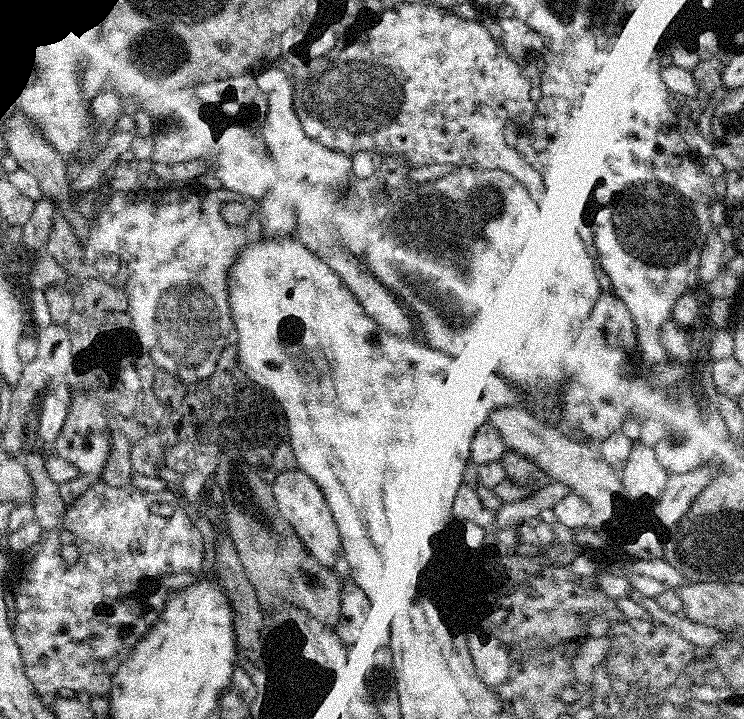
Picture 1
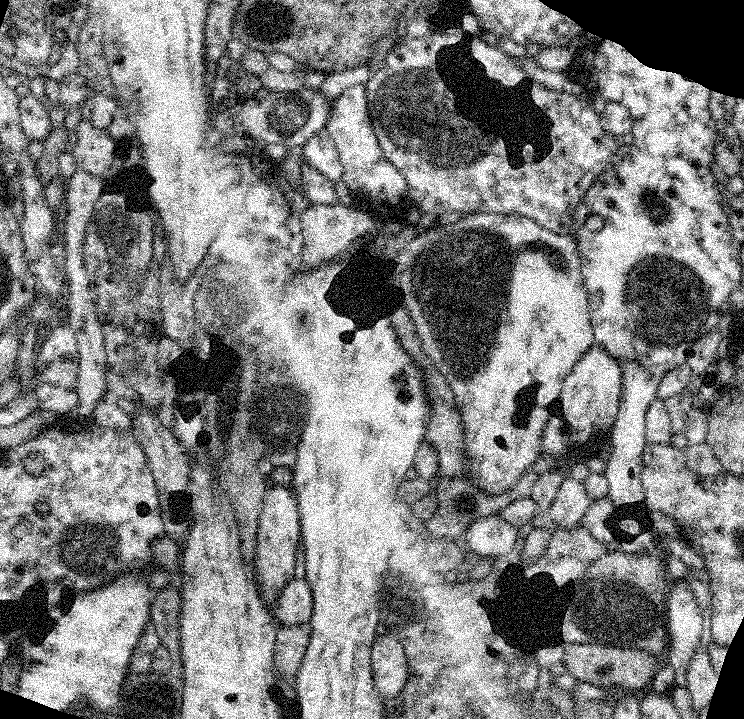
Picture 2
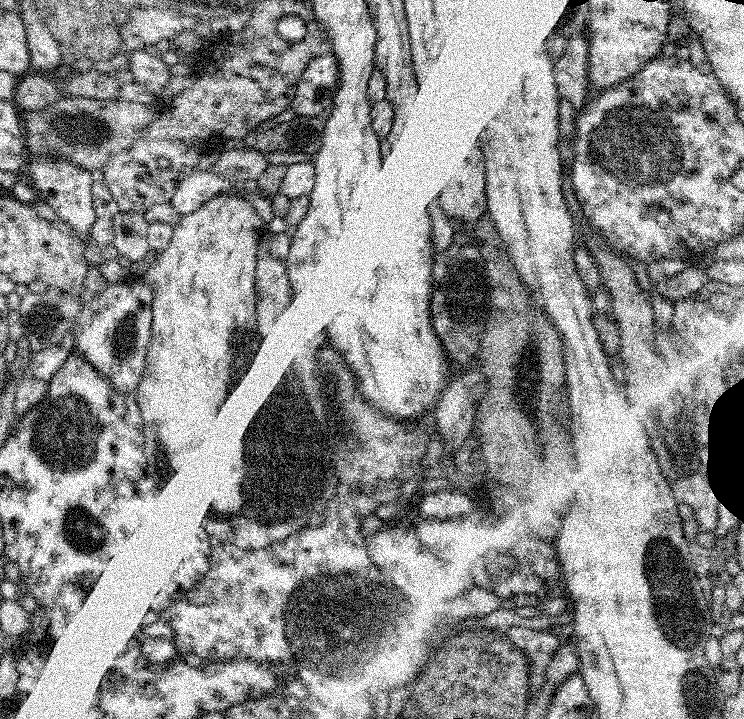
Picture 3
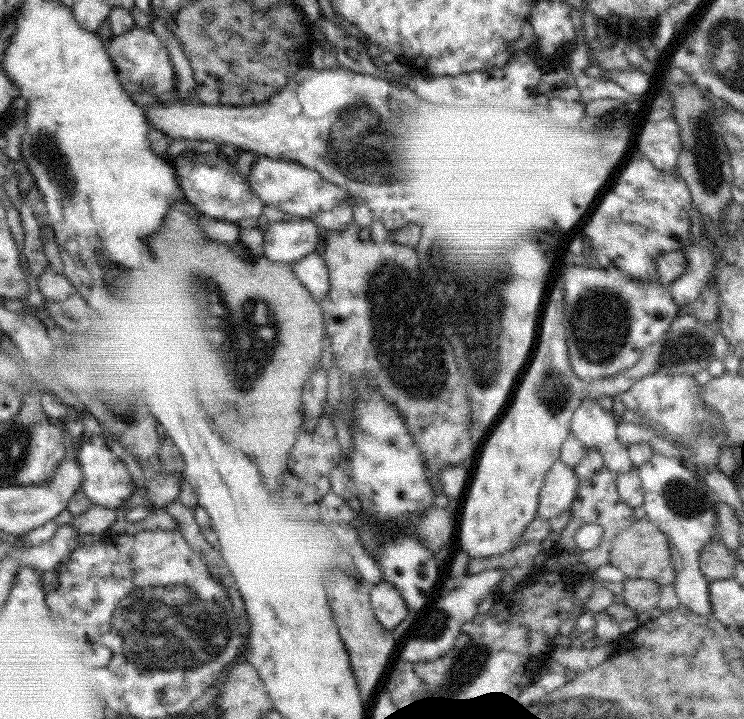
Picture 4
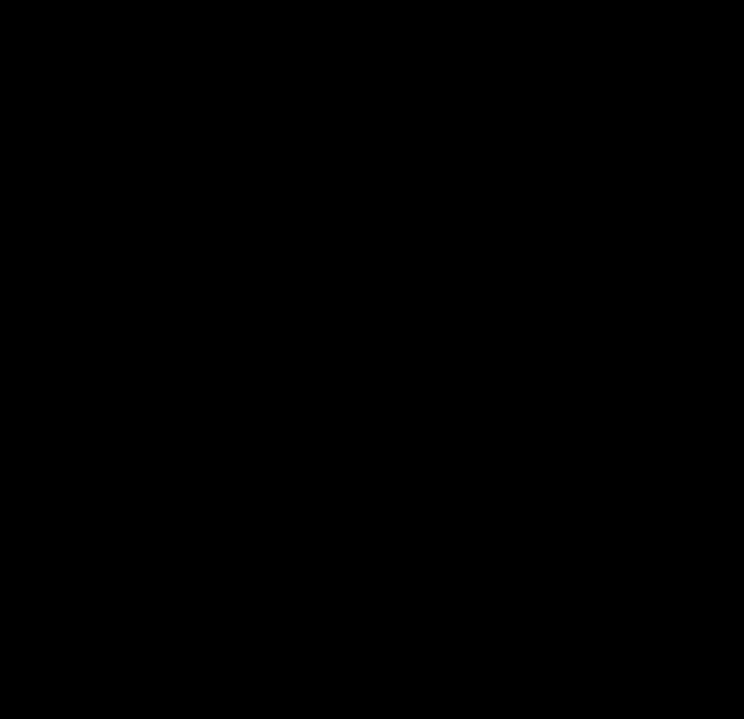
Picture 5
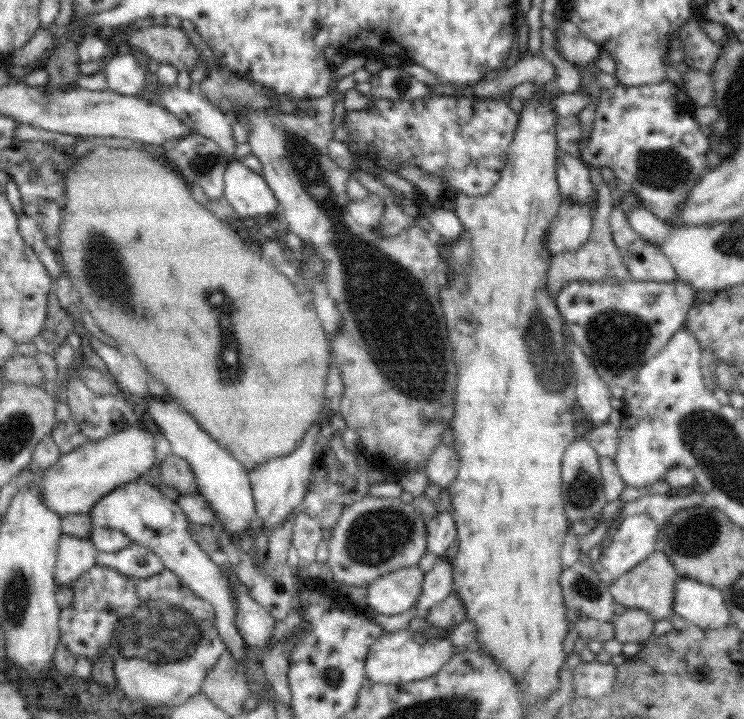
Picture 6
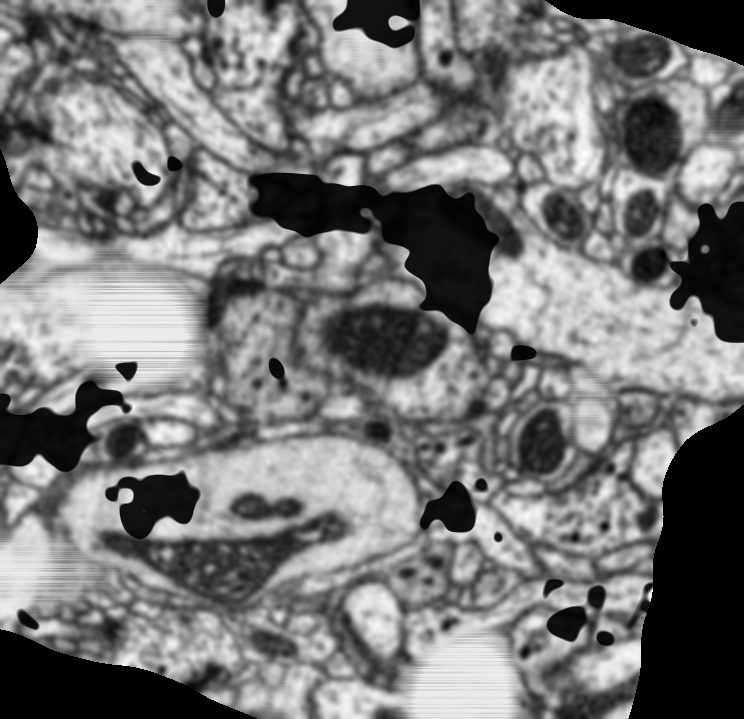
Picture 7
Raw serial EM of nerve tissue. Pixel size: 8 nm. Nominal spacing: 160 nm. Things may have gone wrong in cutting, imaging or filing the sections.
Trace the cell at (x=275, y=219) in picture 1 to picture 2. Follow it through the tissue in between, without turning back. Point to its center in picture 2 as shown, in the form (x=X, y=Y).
(x=329, y=230)

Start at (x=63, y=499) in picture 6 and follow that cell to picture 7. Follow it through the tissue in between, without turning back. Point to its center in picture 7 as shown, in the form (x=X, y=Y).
(x=375, y=615)

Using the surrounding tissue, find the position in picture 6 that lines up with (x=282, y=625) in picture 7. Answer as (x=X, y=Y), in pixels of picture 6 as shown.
(x=87, y=374)

